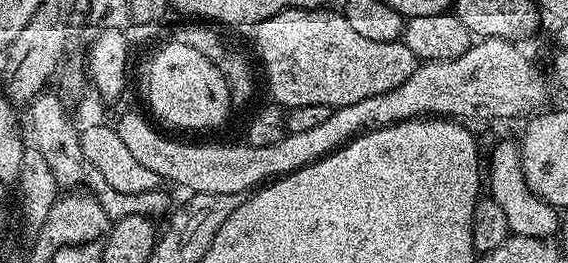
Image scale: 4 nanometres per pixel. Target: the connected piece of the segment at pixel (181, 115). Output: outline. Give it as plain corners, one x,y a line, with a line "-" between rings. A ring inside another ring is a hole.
169,42
165,48
158,49
148,68
148,104
158,119
165,120
176,128
216,128
227,122
228,111
233,111
234,108
226,78
222,78
212,59
194,50
194,46
175,42

